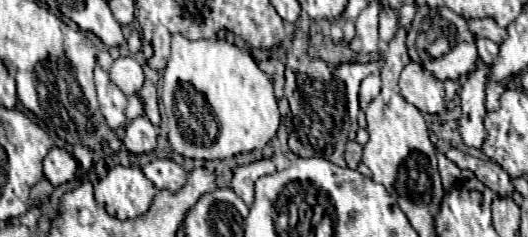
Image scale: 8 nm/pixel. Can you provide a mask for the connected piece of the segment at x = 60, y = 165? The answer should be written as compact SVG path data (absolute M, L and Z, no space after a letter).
M51 149L43 161L43 175L53 185L59 187L71 179L75 179L77 161L65 149Z

